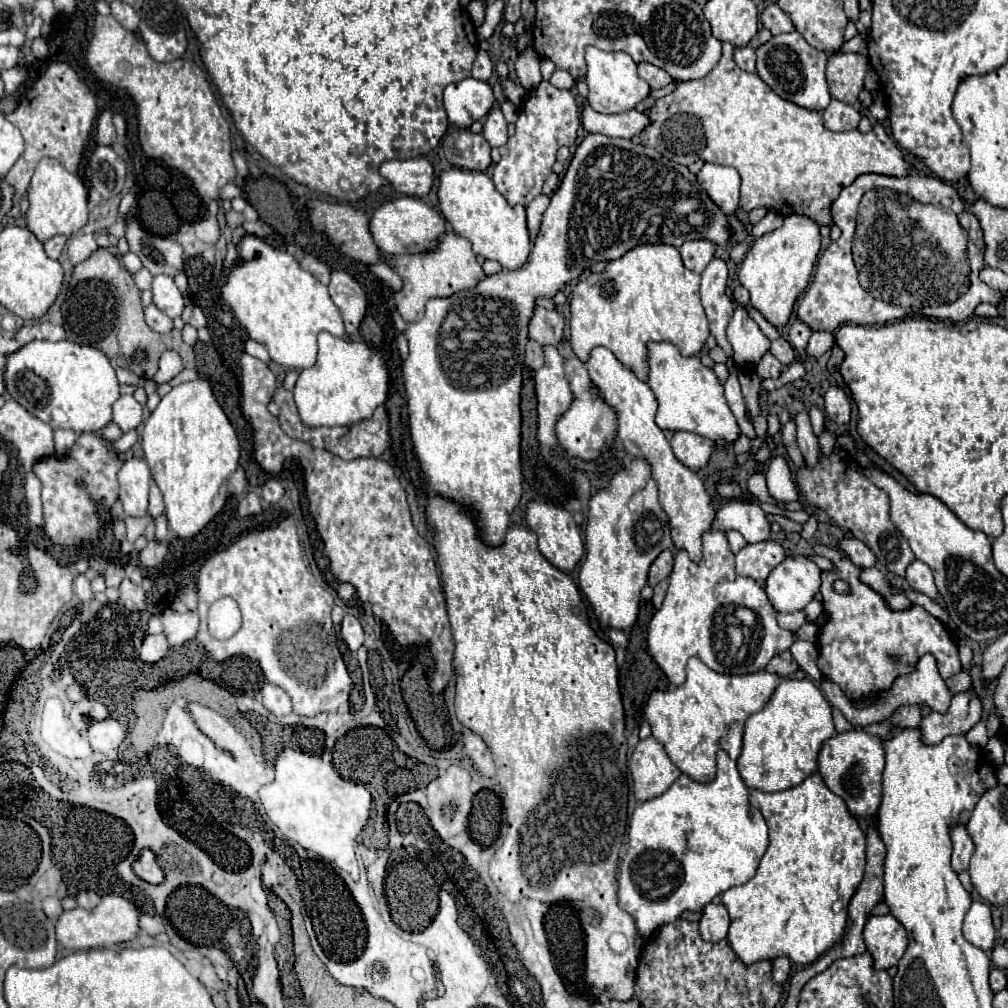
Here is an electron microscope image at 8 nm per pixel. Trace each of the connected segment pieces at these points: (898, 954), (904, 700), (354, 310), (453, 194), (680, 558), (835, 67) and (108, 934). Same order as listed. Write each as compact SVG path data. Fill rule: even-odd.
M891 913L873 915L865 923L863 939L873 957L873 969L889 969L897 965L909 943L903 925Z
M925 653L923 657L919 657L919 661L915 663L915 669L913 669L911 673L907 673L907 675L897 677L897 679L893 681L893 685L883 691L881 699L879 699L873 707L867 707L867 709L857 709L857 707L853 707L851 701L841 693L841 687L839 687L837 683L833 683L831 679L827 679L827 677L823 677L823 679L819 681L819 687L823 689L823 693L825 693L825 697L829 699L829 703L831 703L833 707L837 707L837 709L847 717L849 723L859 725L859 727L865 727L865 725L871 725L871 723L881 723L881 721L885 721L887 717L891 717L891 713L893 713L897 707L907 705L907 703L909 703L909 705L913 705L913 703L923 703L923 705L927 705L931 711L945 713L945 711L949 709L951 695L953 695L953 693L947 689L945 679L939 675L939 671L937 671L937 661L935 661L935 657L933 657L931 653Z
M333 271L329 295L333 303L341 309L347 333L357 335L359 325L367 313L367 295L363 287L347 271Z
M449 169L439 175L439 211L457 235L465 237L473 245L475 255L497 261L503 269L519 269L527 263L531 243L525 225L525 207L511 207L507 199L495 189L491 177L483 171Z
M709 529L703 533L703 557L699 563L691 561L687 557L685 549L675 551L675 565L669 575L669 589L663 599L661 609L653 615L647 627L647 647L655 663L663 669L667 679L673 685L683 685L685 681L685 665L689 657L699 657L707 667L711 667L717 673L729 673L729 675L745 675L755 673L767 665L775 653L783 653L791 647L795 639L805 639L813 645L817 645L819 639L819 627L815 623L805 623L799 633L791 633L787 629L781 629L775 619L777 611L767 601L765 589L749 579L735 573L735 555L729 549L727 535L719 529Z
M835 53L827 63L827 83L831 97L855 105L857 95L863 89L867 73L867 59L859 53Z
M115 895L103 897L103 901L91 911L77 907L77 909L61 913L61 917L55 923L57 943L63 945L65 949L71 949L71 951L117 945L123 941L131 941L137 935L137 931L139 931L137 921L139 921L139 911L133 903L129 903L123 897L115 897Z

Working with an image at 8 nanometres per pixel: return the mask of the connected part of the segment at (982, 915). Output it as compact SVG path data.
M975 901L971 905L969 913L965 915L963 935L969 943L973 943L975 947L979 947L983 951L989 951L993 947L995 927L993 927L993 919L991 919L991 909L987 907L987 903Z

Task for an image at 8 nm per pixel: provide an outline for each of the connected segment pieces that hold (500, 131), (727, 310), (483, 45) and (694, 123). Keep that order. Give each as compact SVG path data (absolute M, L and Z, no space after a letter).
M493 107L487 113L487 119L483 123L483 137L489 141L491 147L503 147L507 143L507 121L499 107Z
M713 257L707 269L701 273L701 301L709 319L711 335L717 339L717 345L731 355L731 345L725 337L725 329L733 317L733 301L725 295L727 287L727 263L719 257Z
M489 41L479 43L479 51L477 51L477 57L475 57L471 75L475 79L481 79L481 81L489 81L489 77L493 75L493 63L491 63L491 57L489 57Z
M723 42L721 59L707 77L697 81L679 81L675 91L645 109L645 115L651 119L649 127L639 135L645 147L657 149L661 155L681 165L691 165L693 161L703 159L735 167L741 175L739 207L743 211L751 211L755 207L767 207L781 215L789 215L793 211L813 219L817 225L831 225L831 203L843 187L855 181L855 177L863 173L903 177L903 173L909 173L911 167L905 163L903 153L881 123L875 123L869 133L859 133L857 129L833 133L825 129L821 113L781 99L757 73L739 69L733 61L734 49L731 43Z

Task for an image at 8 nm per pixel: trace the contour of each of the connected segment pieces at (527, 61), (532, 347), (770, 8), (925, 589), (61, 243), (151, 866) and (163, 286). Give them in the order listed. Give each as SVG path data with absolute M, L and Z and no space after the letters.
M527 49L517 57L515 71L519 77L519 83L527 89L533 91L541 83L541 71L539 71L539 55L533 49Z
M529 339L527 345L525 345L525 363L531 367L531 369L539 369L539 365L543 365L543 349L537 341Z
M771 3L771 5L767 5L763 9L761 21L763 21L763 27L767 27L773 35L775 33L789 33L789 31L795 29L793 23L791 23L791 19L787 17L787 13L781 11L777 3Z
M913 561L909 565L909 569L907 569L907 577L905 579L915 591L925 593L929 599L937 599L939 597L939 591L937 591L935 581L933 581L933 573L923 561Z
M55 235L55 237L51 237L51 239L45 243L45 253L47 253L51 259L59 259L59 257L61 257L61 251L63 251L63 247L65 247L65 241L67 241L65 235Z
M151 849L141 851L139 859L135 861L135 873L141 875L141 879L145 879L147 883L161 883L163 881L163 871L161 871Z
M155 275L155 279L153 279L153 303L173 319L181 317L183 307L185 307L181 291L173 283L173 279L167 275Z

